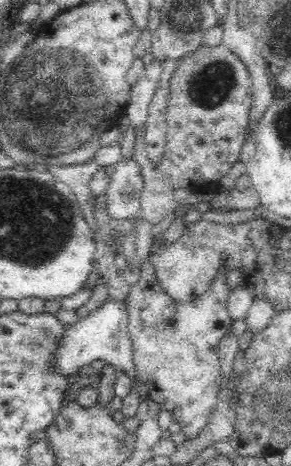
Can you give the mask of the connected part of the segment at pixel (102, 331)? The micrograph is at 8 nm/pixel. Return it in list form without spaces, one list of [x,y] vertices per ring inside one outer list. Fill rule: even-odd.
[[[107,298],[105,304],[101,304],[95,312],[92,312],[76,323],[68,326],[69,330],[63,334],[63,340],[59,340],[56,349],[54,350],[54,357],[48,364],[52,368],[52,372],[60,374],[61,376],[71,376],[76,374],[79,368],[91,364],[93,360],[104,360],[114,366],[117,371],[123,371],[131,377],[131,392],[122,398],[122,413],[127,418],[133,418],[137,407],[141,404],[139,393],[134,387],[136,380],[136,370],[133,362],[133,351],[131,335],[129,335],[128,314],[126,309],[126,298],[123,302],[116,302],[112,298]]]

